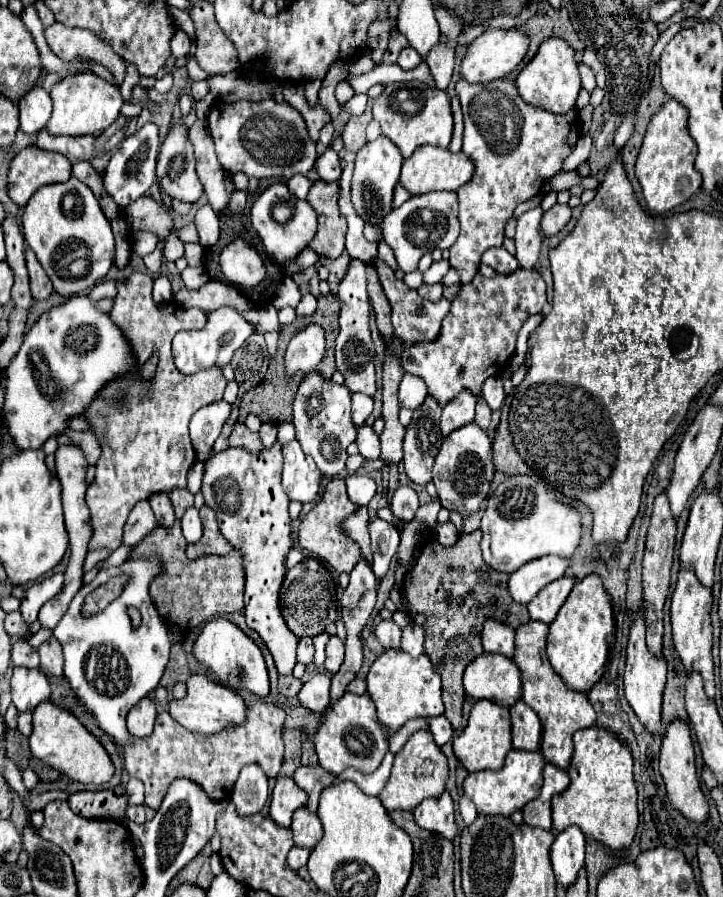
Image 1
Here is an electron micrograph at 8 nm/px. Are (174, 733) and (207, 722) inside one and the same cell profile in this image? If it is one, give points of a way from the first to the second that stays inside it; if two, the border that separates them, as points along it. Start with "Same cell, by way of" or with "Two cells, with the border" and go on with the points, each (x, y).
Two cells, with the border (167, 710), (171, 717), (175, 718), (175, 721), (178, 721), (184, 728), (196, 734), (215, 736), (217, 733), (228, 732), (234, 728)

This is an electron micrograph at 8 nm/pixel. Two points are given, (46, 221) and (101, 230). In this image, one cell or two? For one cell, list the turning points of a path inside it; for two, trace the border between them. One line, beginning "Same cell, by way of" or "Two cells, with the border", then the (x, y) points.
Same cell, by way of (73, 228)

